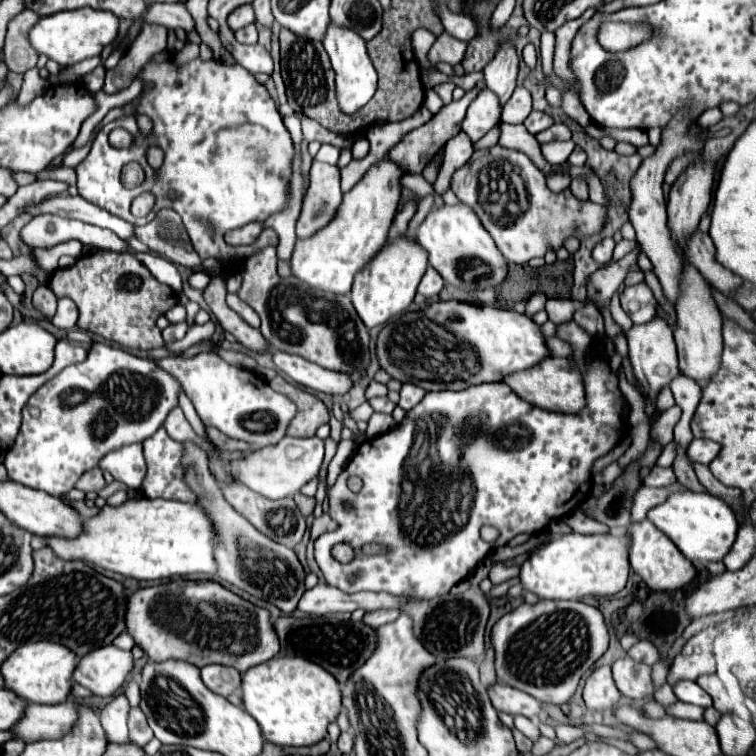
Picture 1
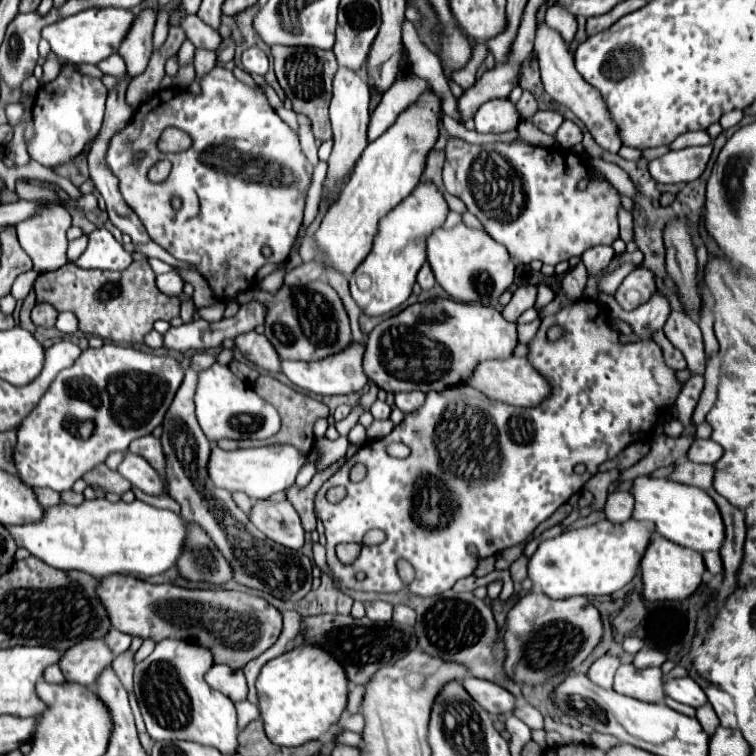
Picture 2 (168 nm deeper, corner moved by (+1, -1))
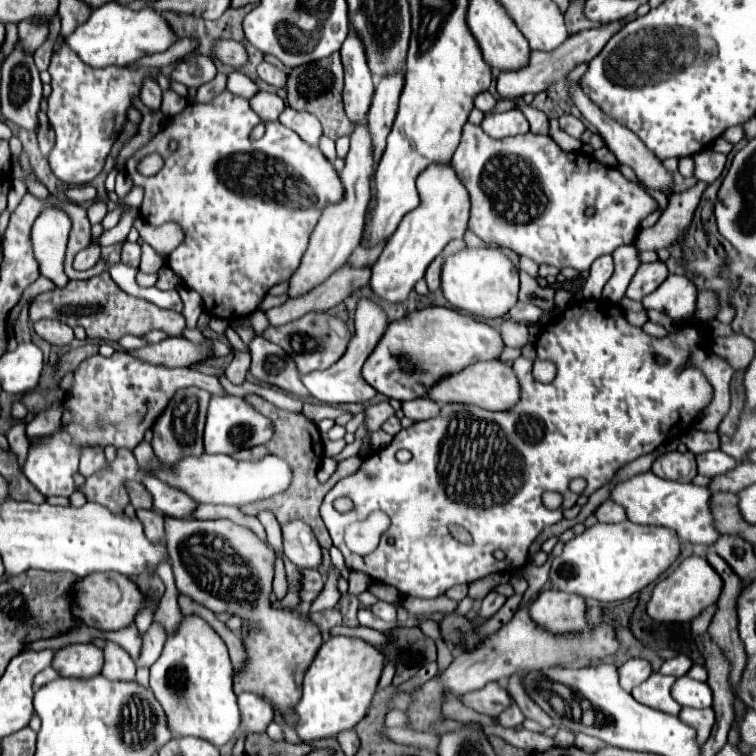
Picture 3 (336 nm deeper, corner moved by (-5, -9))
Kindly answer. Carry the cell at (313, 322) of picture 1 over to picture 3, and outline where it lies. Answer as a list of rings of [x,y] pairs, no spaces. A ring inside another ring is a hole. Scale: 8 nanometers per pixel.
[[[307,312],[305,316],[301,316],[299,320],[293,320],[285,326],[277,326],[277,328],[267,328],[263,338],[267,338],[269,342],[281,346],[297,364],[297,370],[301,374],[313,372],[313,370],[323,370],[329,368],[331,364],[335,364],[343,352],[347,350],[347,344],[351,340],[351,332],[347,328],[347,324],[327,312]]]

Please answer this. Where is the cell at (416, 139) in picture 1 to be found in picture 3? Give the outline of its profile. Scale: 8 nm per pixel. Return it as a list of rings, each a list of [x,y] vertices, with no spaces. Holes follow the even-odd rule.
[[[617,20],[613,24],[605,24],[599,28],[591,28],[591,30],[583,30],[575,36],[569,36],[569,40],[565,44],[561,44],[555,52],[531,52],[529,62],[523,70],[503,70],[497,78],[497,92],[501,98],[521,98],[525,94],[539,94],[543,90],[547,90],[555,80],[565,78],[577,64],[581,62],[589,62],[591,58],[595,58],[601,48],[609,42],[611,36],[615,36],[619,32],[619,28],[623,28],[627,24],[627,20]]]

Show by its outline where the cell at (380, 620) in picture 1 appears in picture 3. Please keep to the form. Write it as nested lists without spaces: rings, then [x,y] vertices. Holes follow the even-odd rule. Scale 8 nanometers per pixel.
[[[379,600],[375,606],[371,606],[371,612],[375,616],[379,616],[381,620],[387,620],[387,622],[395,622],[397,620],[395,618],[395,606],[389,604],[389,602],[383,602],[383,600]]]

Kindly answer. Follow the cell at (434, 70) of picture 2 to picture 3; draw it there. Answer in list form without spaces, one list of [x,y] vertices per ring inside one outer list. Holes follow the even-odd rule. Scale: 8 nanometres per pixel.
[[[467,122],[463,126],[461,142],[451,158],[451,168],[469,192],[469,228],[481,240],[497,242],[519,256],[527,256],[537,264],[551,264],[559,270],[589,270],[595,258],[613,254],[613,250],[623,244],[631,244],[639,232],[639,222],[657,208],[657,202],[635,182],[629,182],[617,168],[595,162],[591,154],[563,152],[551,136],[535,136],[531,132],[495,140],[479,126]],[[587,206],[595,208],[593,218],[585,216]]]

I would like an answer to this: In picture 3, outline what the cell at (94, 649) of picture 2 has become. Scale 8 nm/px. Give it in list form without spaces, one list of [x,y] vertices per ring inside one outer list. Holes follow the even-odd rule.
[[[71,644],[57,650],[51,666],[65,678],[87,680],[91,676],[101,674],[103,664],[103,650],[95,644]]]

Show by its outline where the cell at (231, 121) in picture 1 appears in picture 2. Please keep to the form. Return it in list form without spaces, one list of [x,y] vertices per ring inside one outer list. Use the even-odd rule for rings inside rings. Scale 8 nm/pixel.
[[[213,68],[201,80],[201,94],[189,94],[187,90],[175,88],[161,90],[155,100],[139,106],[133,122],[113,136],[107,150],[107,164],[119,178],[125,202],[139,216],[149,236],[173,258],[191,264],[207,280],[219,302],[227,302],[235,294],[249,290],[263,264],[287,260],[303,222],[305,198],[313,176],[313,164],[301,152],[297,134],[275,114],[261,88],[253,90],[245,86],[225,68]],[[167,126],[187,132],[191,136],[191,146],[177,154],[161,154],[157,150],[157,140]],[[139,150],[147,156],[141,162],[133,162],[133,154]],[[161,158],[171,160],[173,168],[167,180],[155,184],[147,178],[147,172]],[[173,198],[181,200],[181,208],[177,212],[171,208]],[[263,246],[269,246],[273,252],[269,260],[263,256]]]

